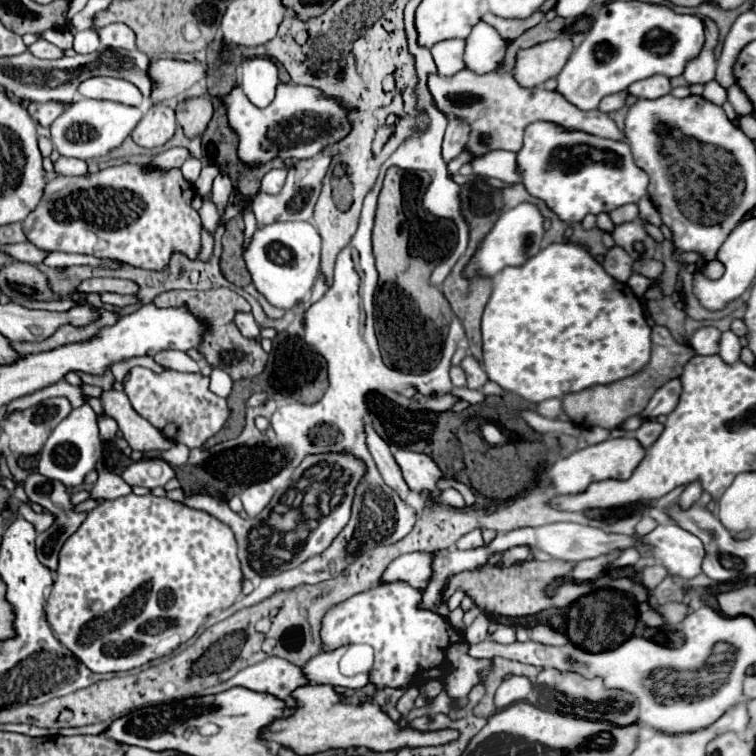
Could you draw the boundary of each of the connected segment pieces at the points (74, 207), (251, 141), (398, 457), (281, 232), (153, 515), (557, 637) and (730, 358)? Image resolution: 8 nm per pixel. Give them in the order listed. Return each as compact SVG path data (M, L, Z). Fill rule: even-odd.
M123 163L117 167L101 169L99 173L81 177L57 177L47 183L45 195L35 211L23 221L27 239L45 251L83 253L103 259L115 259L133 267L149 271L165 271L173 253L183 253L191 261L199 259L201 251L201 219L191 207L195 187L183 177L181 169L157 169L145 165Z
M279 83L273 103L265 109L257 109L241 91L235 87L227 97L227 115L231 129L239 135L239 159L243 163L261 165L273 157L291 157L291 159L311 159L323 147L333 145L349 133L349 123L345 119L345 109L337 101L327 99L315 87L303 87L293 83Z
M393 447L393 457L395 457L395 461L397 461L397 465L399 465L401 473L403 473L403 479L411 487L411 491L429 489L429 491L439 493L437 487L435 487L435 481L443 473L441 473L441 469L435 465L435 461L429 455Z
M307 221L273 223L255 231L251 247L243 251L243 259L257 291L263 293L271 305L287 311L303 303L303 297L313 289L321 269L321 237Z
M133 493L119 497L115 501L103 501L97 509L93 509L87 519L81 523L77 533L73 533L61 553L59 553L59 567L57 567L57 579L53 583L53 591L47 601L47 619L59 641L73 653L77 655L93 673L119 673L119 671L129 671L135 667L141 667L153 659L161 659L165 655L171 655L179 645L187 643L197 629L203 625L207 615L215 609L227 609L231 607L239 595L241 595L241 583L243 583L243 573L237 557L237 541L233 537L233 531L211 517L209 513L191 509L183 503L175 503L167 497L155 497L155 495L145 495L137 497Z
M541 624L531 628L531 639L543 645L567 645L569 643L569 639L563 633L551 629L549 625Z
M725 331L721 335L721 359L725 363L735 363L739 361L739 351L741 351L741 343L739 343L739 337L733 333L733 331Z

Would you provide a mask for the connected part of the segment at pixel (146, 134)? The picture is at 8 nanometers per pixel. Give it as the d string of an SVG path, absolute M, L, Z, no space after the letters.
M153 105L145 117L137 123L131 137L141 147L159 147L165 145L175 133L175 111L165 105Z

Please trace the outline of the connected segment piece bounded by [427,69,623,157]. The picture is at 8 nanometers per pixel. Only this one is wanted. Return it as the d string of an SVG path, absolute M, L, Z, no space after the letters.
M463 69L451 77L441 77L441 75L429 75L427 77L427 87L431 91L431 97L445 113L445 117L457 117L465 121L471 127L469 141L465 149L473 157L483 157L495 149L505 149L505 151L521 151L521 141L527 125L533 121L549 121L555 125L561 125L563 129L573 129L573 131L583 131L591 133L597 137L607 137L607 139L621 139L621 131L617 125L611 121L611 117L599 109L595 111L581 111L561 93L557 91L547 91L547 89L525 89L521 87L513 75L501 75L499 71L493 73L473 73L469 69Z

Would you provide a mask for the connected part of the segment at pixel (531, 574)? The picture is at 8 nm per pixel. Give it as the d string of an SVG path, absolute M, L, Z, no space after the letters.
M535 559L515 563L509 569L501 569L497 565L483 565L475 571L465 571L465 573L455 575L443 593L443 601L449 601L449 597L455 593L455 589L461 589L487 615L495 613L495 615L503 615L503 617L527 617L527 615L535 615L535 613L547 609L549 599L545 595L545 587L555 577L569 575L569 571L571 571L571 563L535 561Z

